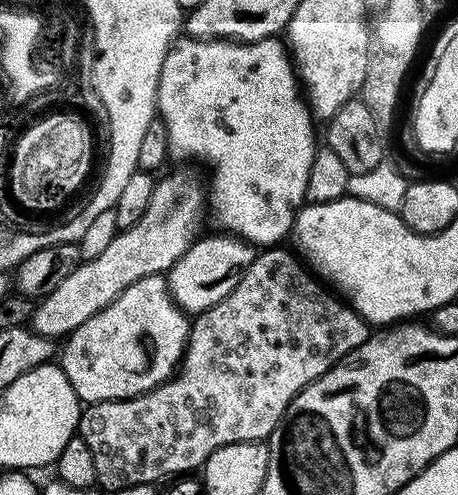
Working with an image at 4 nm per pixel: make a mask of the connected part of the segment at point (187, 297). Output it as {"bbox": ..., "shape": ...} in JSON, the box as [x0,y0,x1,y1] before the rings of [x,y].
{"bbox":[166,234,258,314],"shape":[[[216,234],[220,236],[201,235],[174,262],[174,266],[166,273],[168,293],[174,298],[174,302],[185,314],[199,314],[205,312],[210,306],[222,302],[234,286],[250,270],[254,258],[258,255],[257,249],[248,241],[231,234]]]}

